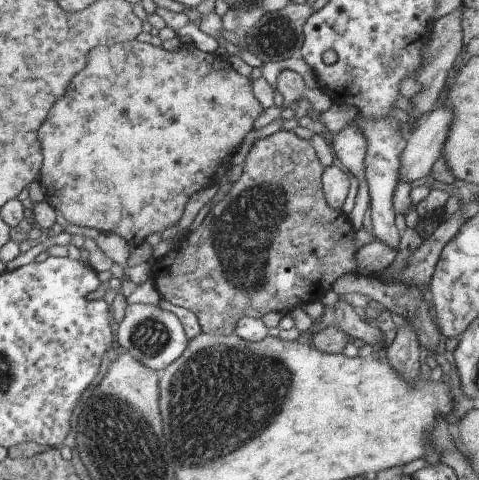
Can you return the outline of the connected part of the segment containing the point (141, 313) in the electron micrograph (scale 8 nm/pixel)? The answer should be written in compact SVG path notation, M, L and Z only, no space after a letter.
M155 304L127 305L125 316L115 330L115 340L117 346L123 348L134 360L157 373L177 360L188 344L179 320Z

